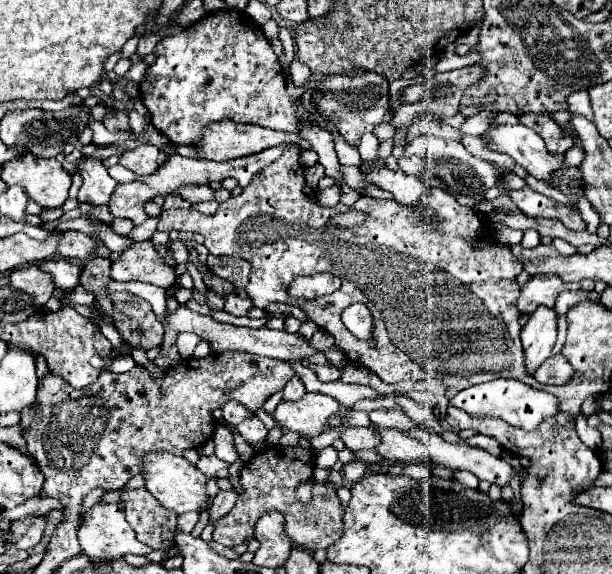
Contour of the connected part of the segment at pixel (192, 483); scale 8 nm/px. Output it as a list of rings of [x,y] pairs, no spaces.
[[[154,451],[142,457],[142,471],[140,475],[146,481],[146,489],[158,499],[162,507],[174,509],[176,513],[186,513],[186,511],[200,511],[206,507],[206,477],[202,471],[196,469],[190,461],[178,455],[170,455],[166,451]]]

